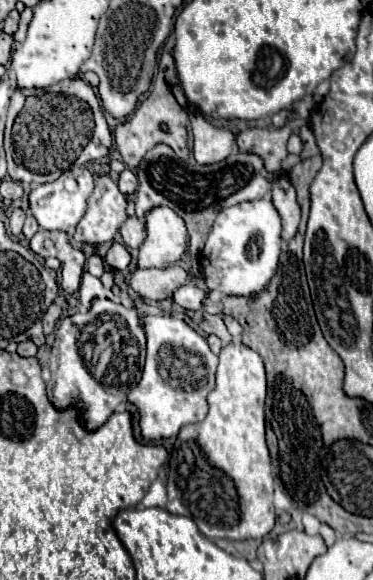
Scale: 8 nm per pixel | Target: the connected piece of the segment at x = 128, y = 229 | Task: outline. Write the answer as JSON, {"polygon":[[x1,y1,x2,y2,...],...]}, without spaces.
{"polygon":[[128,217,122,223,120,233,122,233,122,239,124,239,126,247,140,247,142,241,146,239,146,225,138,217]]}

